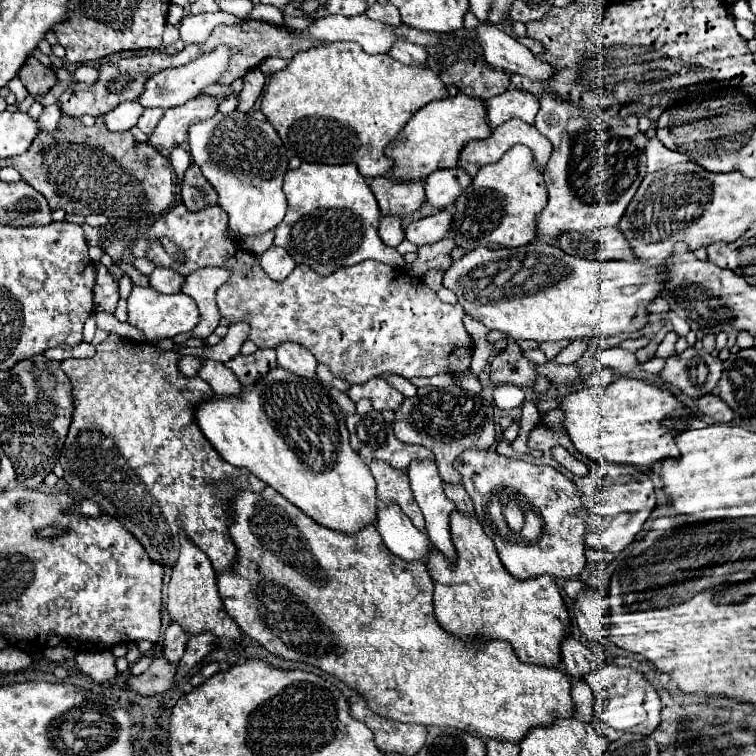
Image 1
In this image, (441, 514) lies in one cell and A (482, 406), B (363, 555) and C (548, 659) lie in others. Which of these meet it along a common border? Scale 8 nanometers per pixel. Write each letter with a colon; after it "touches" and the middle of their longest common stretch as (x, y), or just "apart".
A: touches (438, 472)
B: apart
C: touches (450, 539)

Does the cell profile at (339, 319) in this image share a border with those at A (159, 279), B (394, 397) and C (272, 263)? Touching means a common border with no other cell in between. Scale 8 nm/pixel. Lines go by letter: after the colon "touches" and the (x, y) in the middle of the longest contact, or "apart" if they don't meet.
A: touches (172, 268)
B: touches (367, 381)
C: touches (269, 275)

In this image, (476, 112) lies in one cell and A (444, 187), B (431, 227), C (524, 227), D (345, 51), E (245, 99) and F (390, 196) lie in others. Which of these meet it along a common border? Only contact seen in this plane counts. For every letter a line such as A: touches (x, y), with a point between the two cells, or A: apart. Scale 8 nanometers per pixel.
A: touches (439, 169)
B: apart
C: apart
D: touches (403, 127)
E: apart
F: touches (403, 180)

